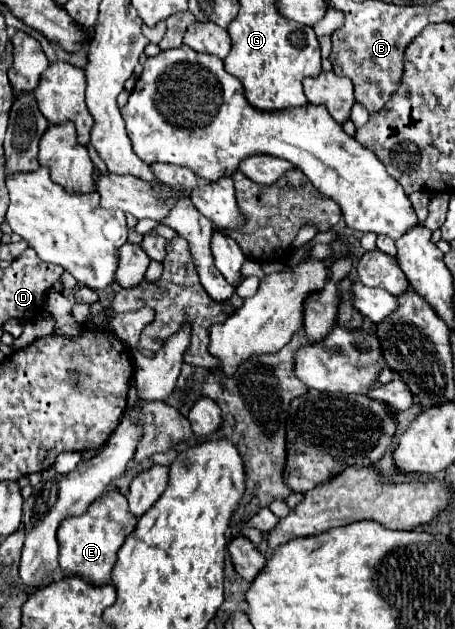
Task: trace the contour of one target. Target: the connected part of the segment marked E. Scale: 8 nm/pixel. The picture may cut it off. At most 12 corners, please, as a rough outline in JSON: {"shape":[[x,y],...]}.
{"shape":[[119,490],[57,530],[59,566],[103,586],[135,530]]}

